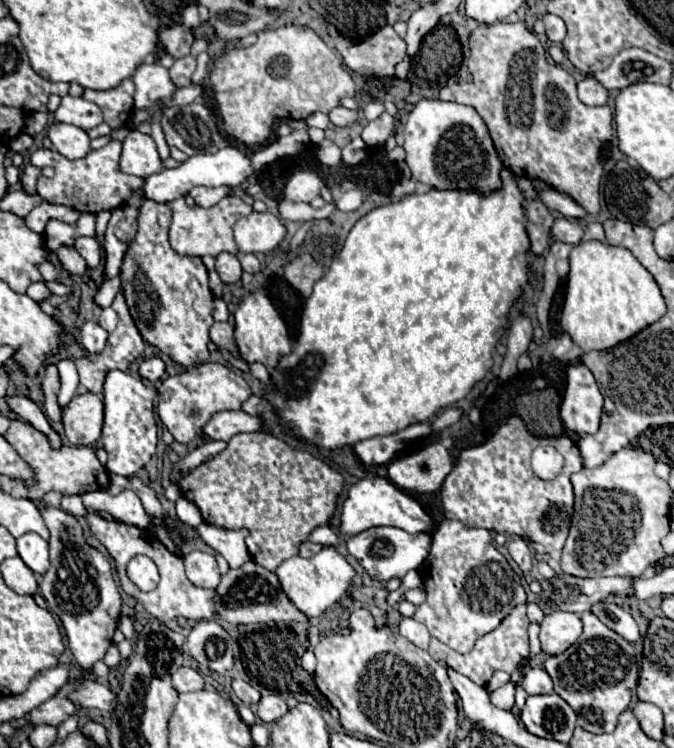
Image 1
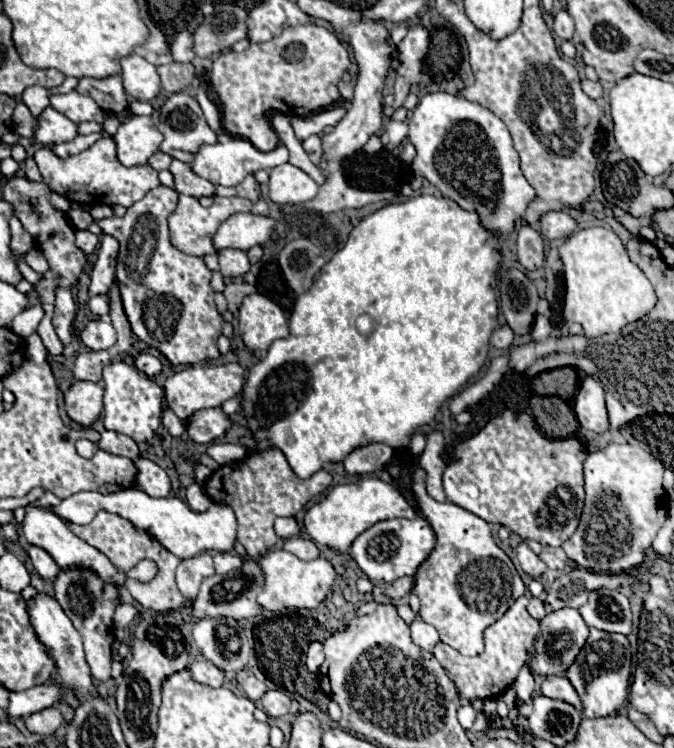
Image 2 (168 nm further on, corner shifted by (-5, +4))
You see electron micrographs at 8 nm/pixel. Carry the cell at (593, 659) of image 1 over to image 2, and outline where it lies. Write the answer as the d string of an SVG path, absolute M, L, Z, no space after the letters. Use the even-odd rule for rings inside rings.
M590 628L590 636L578 654L576 662L568 668L566 678L576 688L582 704L584 718L600 718L616 714L626 702L630 688L630 642L622 634L610 634Z

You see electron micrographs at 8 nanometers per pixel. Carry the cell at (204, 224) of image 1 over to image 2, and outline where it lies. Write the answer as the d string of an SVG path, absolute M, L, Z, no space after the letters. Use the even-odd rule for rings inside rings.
M180 196L178 200L178 206L176 210L170 214L168 218L168 226L170 226L170 242L180 250L180 252L186 252L186 254L192 254L192 256L206 256L206 254L214 254L214 246L212 246L212 236L214 232L218 230L220 222L226 220L230 214L236 214L236 212L250 212L252 210L252 202L248 198L220 198L216 196L214 198L214 204L210 208L204 208L200 206L200 202L192 196Z

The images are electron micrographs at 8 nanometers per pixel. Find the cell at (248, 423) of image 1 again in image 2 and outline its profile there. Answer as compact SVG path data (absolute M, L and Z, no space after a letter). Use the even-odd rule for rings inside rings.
M208 408L194 412L194 416L184 422L184 428L194 442L210 444L230 428L230 420L220 408Z

